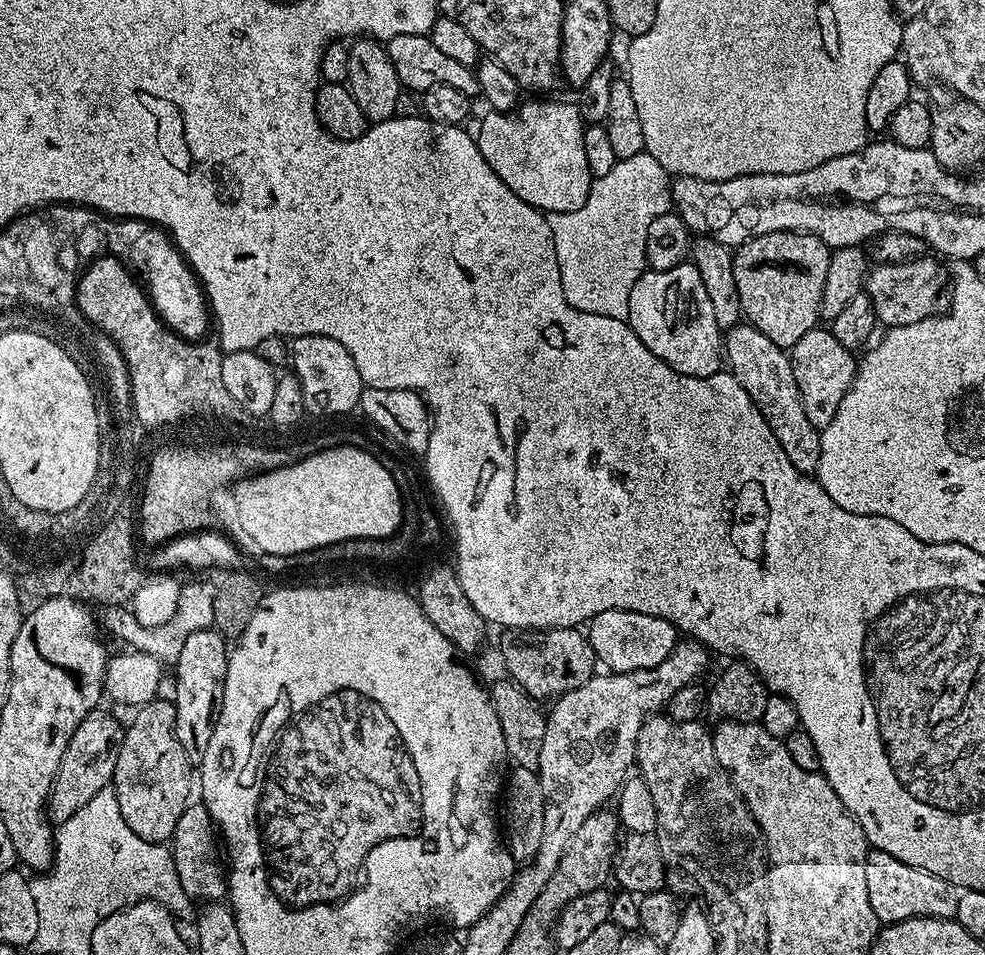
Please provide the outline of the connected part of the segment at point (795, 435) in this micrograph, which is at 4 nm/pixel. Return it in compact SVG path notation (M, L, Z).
M747 322L736 324L723 333L722 352L732 375L736 377L742 390L750 394L762 418L766 418L774 438L778 438L782 450L786 450L786 458L794 462L798 471L815 473L820 461L820 432L810 422L810 418L806 418L806 410L802 410L802 398L789 353L770 342L770 338L762 334L762 330Z

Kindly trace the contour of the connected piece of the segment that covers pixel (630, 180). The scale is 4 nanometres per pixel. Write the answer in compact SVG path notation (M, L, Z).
M643 151L634 154L634 158L617 160L610 174L595 177L586 204L578 210L573 213L547 213L566 302L586 314L627 320L630 290L634 290L634 282L638 282L646 270L646 230L650 230L650 222L654 222L654 218L673 211L673 208L670 173L658 166L658 158Z

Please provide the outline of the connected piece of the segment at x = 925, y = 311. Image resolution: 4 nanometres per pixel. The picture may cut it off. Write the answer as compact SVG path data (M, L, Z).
M925 254L919 260L897 264L877 263L865 277L864 291L875 306L877 321L886 328L924 321L926 317L943 315L951 305L950 274L939 259Z

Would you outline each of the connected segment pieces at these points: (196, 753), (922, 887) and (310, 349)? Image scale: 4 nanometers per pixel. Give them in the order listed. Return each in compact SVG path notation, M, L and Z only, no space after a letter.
M203 628L186 642L182 642L182 654L178 654L174 671L176 671L176 733L178 742L182 742L182 750L186 750L186 758L194 766L200 765L206 754L206 746L210 746L210 734L216 725L216 716L220 713L224 697L224 683L228 669L229 645L215 628Z
M872 848L866 858L866 894L870 894L870 906L881 925L887 926L910 918L951 920L958 910L961 889L946 882L946 878L938 878L938 874L906 866L906 862L898 862L898 858Z
M298 336L291 341L290 351L290 368L302 386L304 407L311 415L313 412L316 416L340 416L343 412L357 411L366 386L358 374L358 366L354 366L354 358L350 358L350 350L346 350L342 342L334 342L334 338L325 336Z

